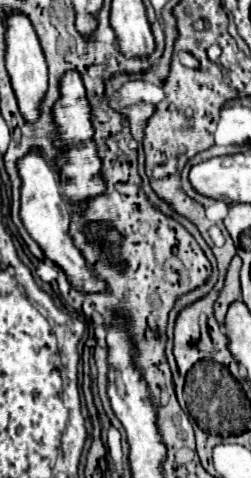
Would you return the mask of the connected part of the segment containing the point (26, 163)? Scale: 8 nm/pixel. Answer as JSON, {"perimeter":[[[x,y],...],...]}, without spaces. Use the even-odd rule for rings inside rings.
{"perimeter":[[[30,152],[28,156],[20,158],[18,170],[20,170],[20,176],[22,176],[20,218],[22,218],[28,234],[40,244],[44,256],[64,270],[68,282],[78,292],[82,292],[82,294],[98,294],[98,292],[108,290],[108,284],[102,278],[98,278],[96,272],[86,264],[84,254],[74,246],[74,242],[70,238],[68,228],[70,228],[72,210],[70,210],[68,202],[60,196],[60,186],[56,184],[54,170],[48,166],[48,162],[38,152]]]}

